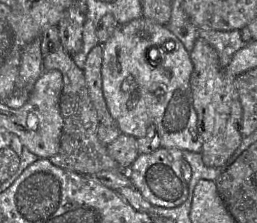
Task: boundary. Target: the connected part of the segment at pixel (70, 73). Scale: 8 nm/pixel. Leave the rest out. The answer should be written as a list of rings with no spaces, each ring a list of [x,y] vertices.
[[[62,47],[43,57],[44,71],[58,70],[62,75],[63,88],[60,97],[60,113],[63,118],[63,128],[60,149],[57,154],[48,158],[52,164],[64,170],[90,176],[101,171],[124,171],[107,152],[107,146],[102,144],[97,136],[100,125],[96,110],[89,97],[83,71],[79,69],[72,56]]]

